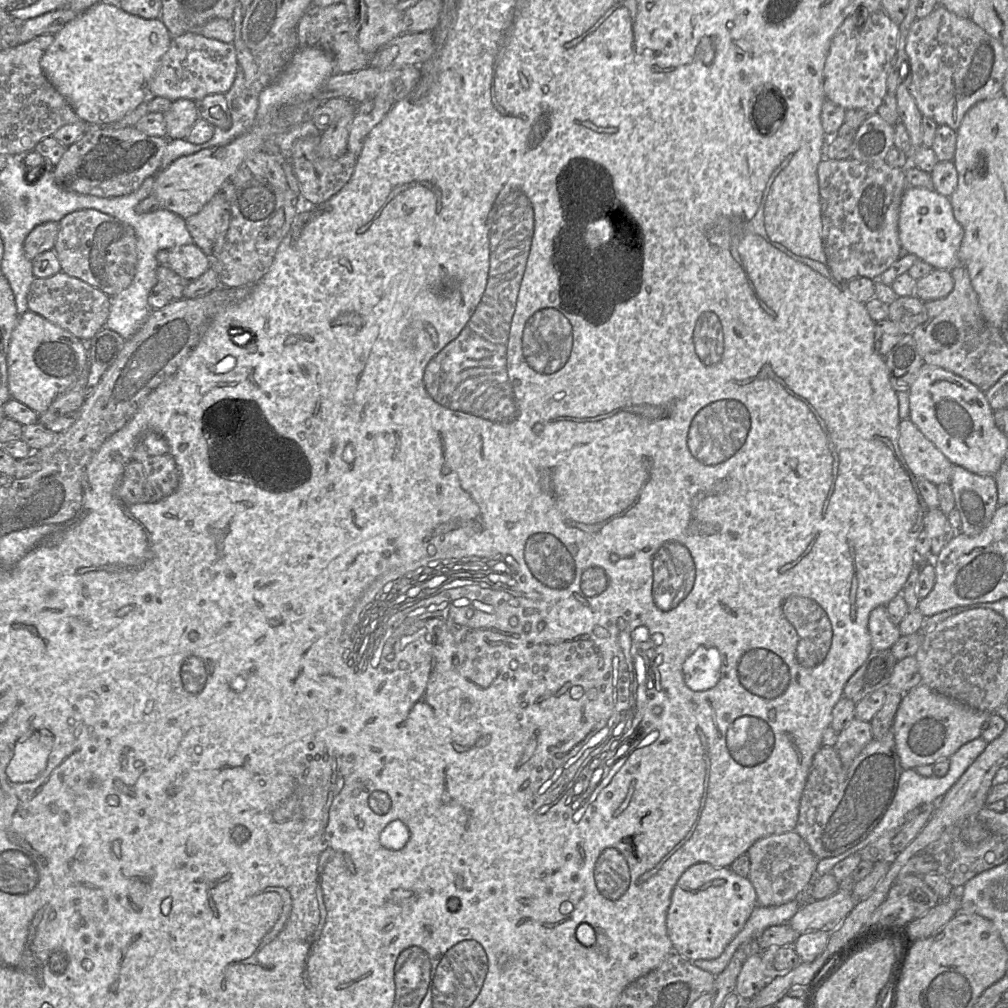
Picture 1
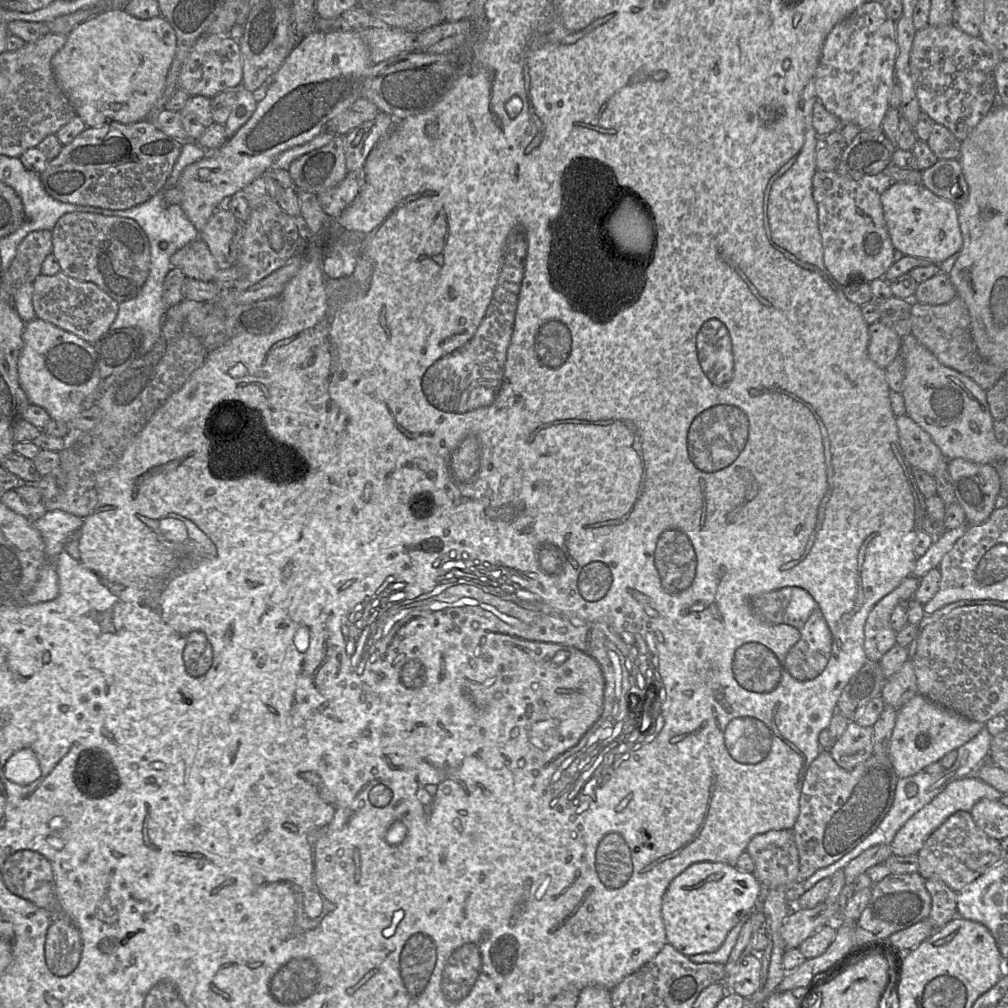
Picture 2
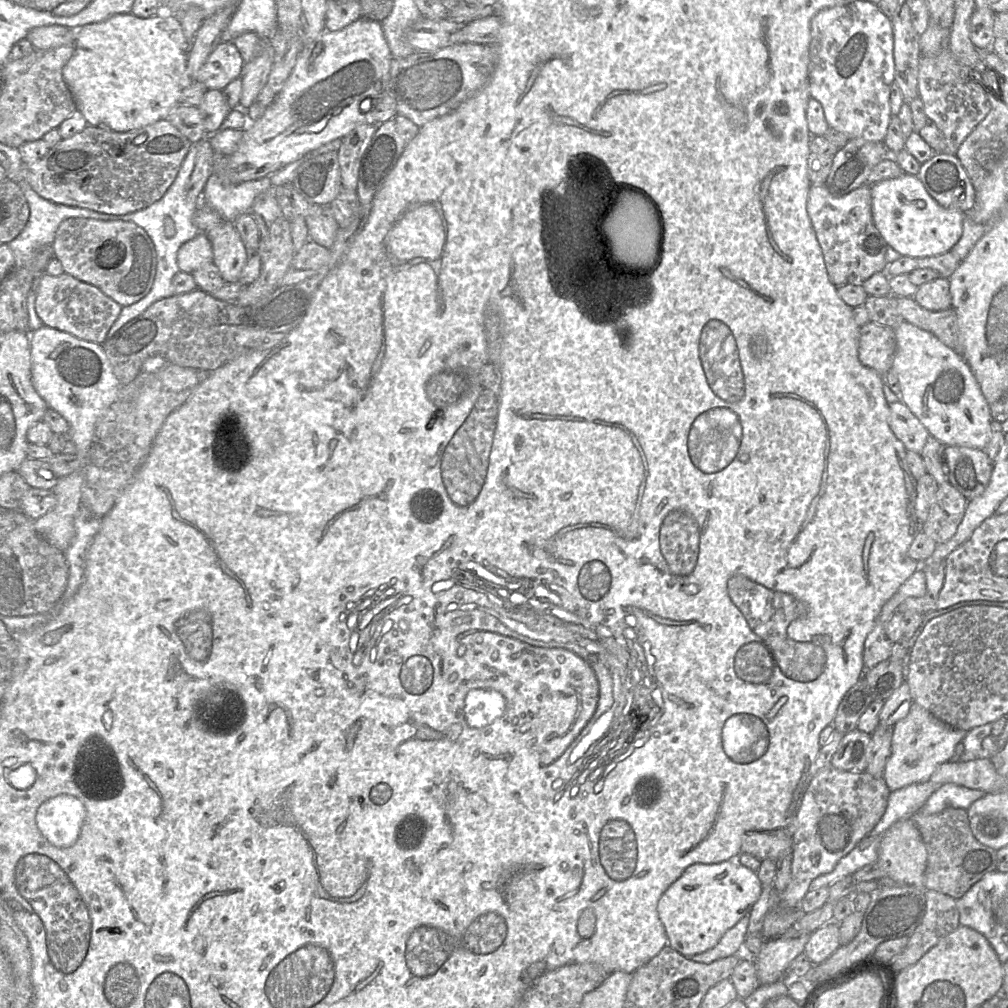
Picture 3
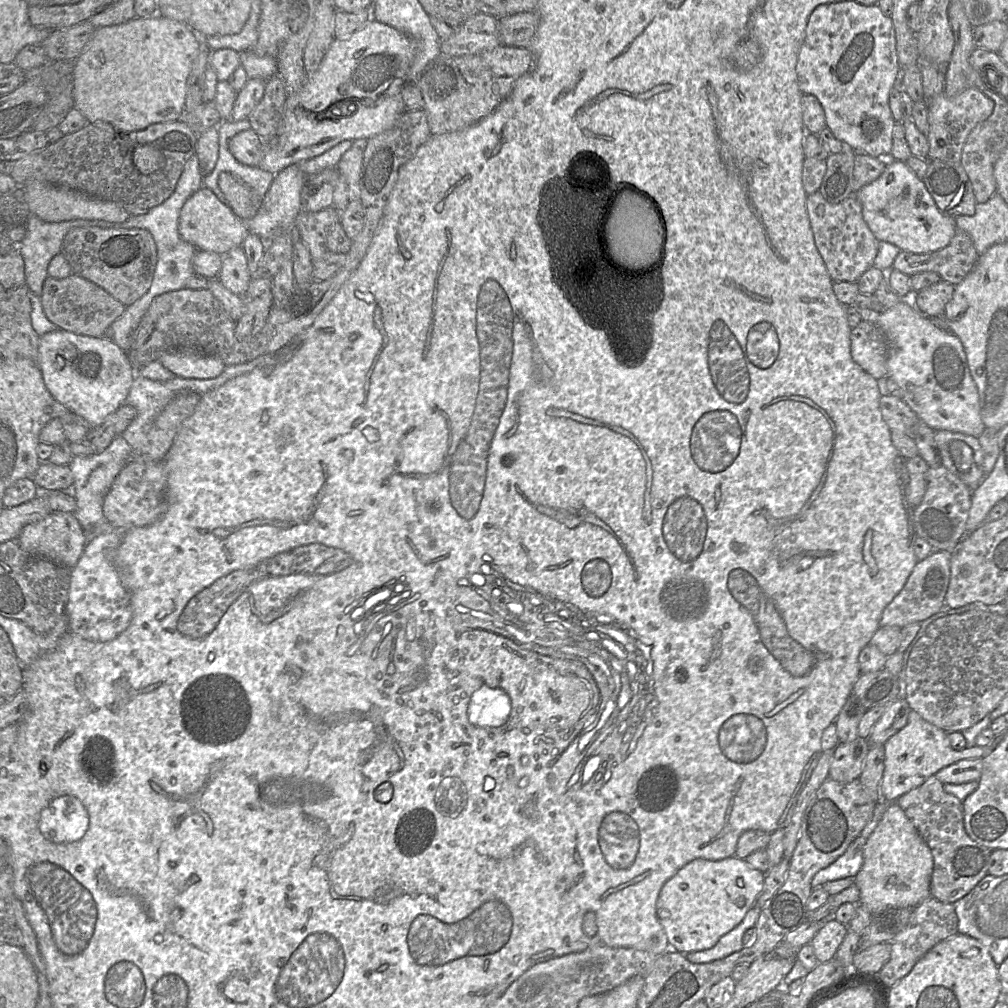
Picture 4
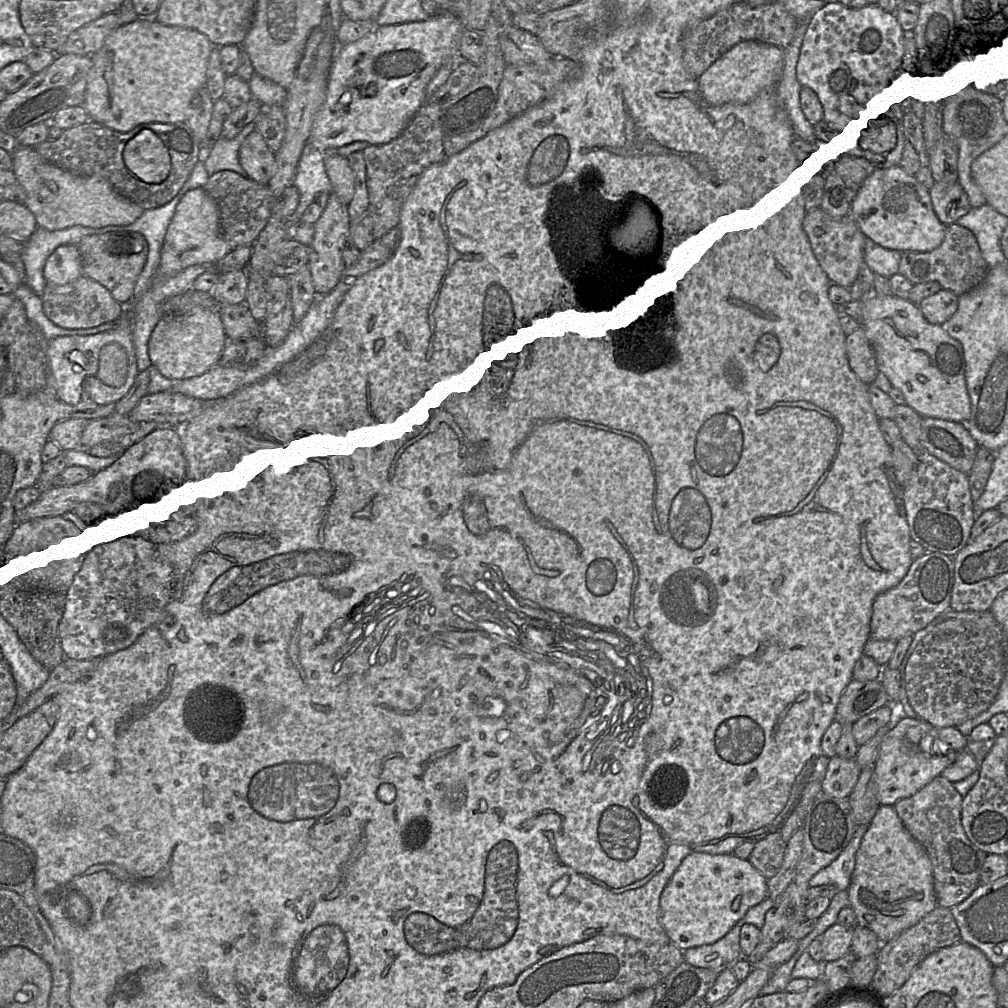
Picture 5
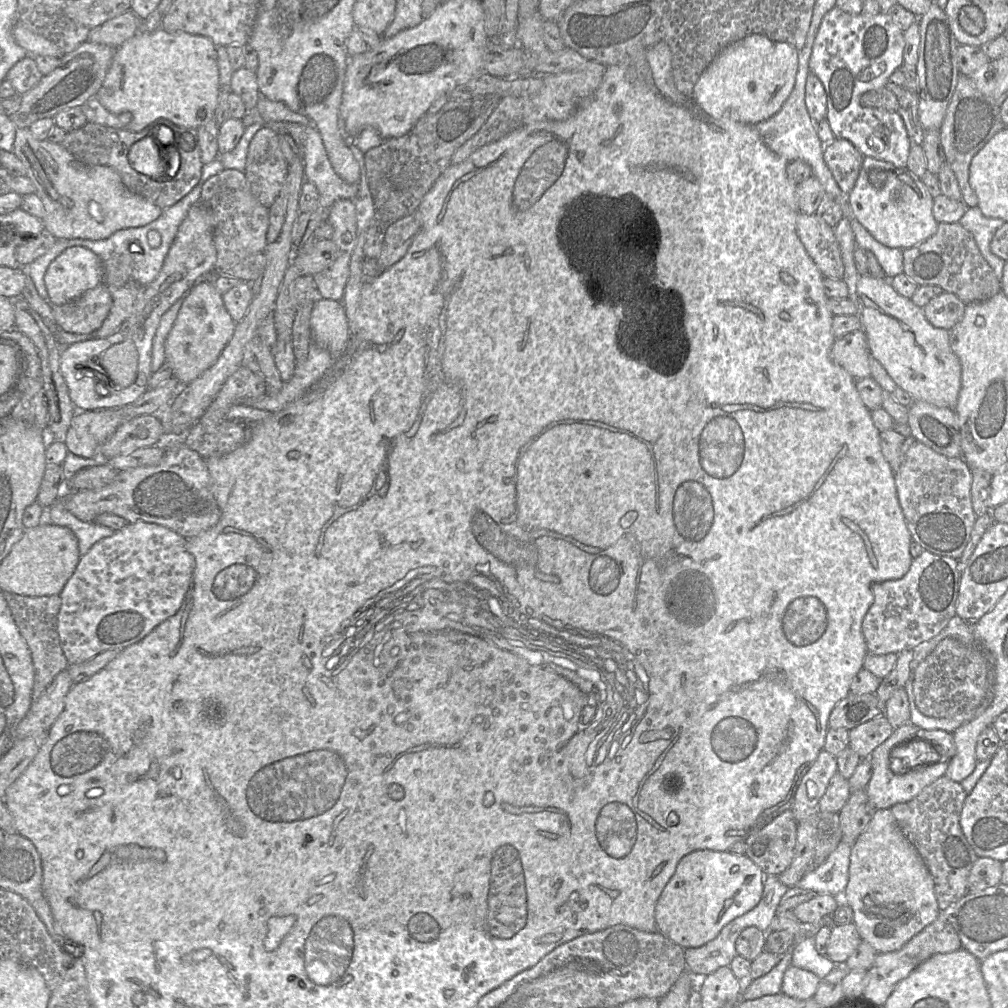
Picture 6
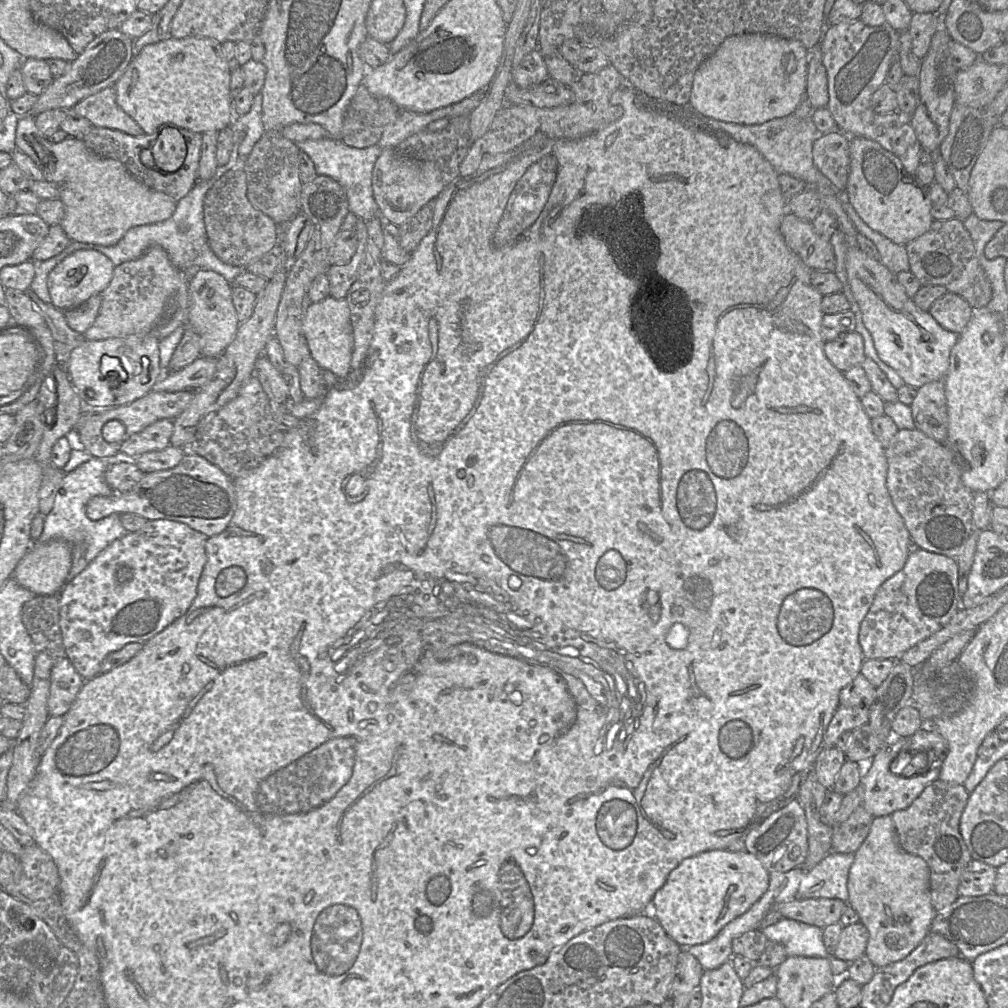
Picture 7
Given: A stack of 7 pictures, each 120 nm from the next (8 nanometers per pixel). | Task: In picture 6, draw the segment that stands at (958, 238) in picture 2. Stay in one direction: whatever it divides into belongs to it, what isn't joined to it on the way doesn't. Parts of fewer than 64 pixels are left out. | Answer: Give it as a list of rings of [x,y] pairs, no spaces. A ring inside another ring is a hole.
[[[864,157],[857,181],[847,198],[859,223],[887,247],[911,248],[937,231],[939,223],[933,216],[934,198],[921,179],[907,168],[897,168],[884,160]]]

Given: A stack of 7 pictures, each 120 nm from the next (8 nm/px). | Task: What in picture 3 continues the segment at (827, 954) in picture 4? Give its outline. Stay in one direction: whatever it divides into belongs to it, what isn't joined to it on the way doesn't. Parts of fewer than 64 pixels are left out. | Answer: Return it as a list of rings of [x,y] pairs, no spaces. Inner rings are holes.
[[[832,920],[811,933],[804,953],[812,964],[820,964],[840,946],[839,923]]]

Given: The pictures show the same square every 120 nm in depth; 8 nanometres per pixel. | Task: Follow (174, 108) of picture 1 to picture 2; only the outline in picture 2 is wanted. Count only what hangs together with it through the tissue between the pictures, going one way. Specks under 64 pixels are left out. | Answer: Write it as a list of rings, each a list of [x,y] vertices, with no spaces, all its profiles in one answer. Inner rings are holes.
[[[202,95],[191,96],[180,115],[188,137],[197,140],[213,123],[211,98]]]

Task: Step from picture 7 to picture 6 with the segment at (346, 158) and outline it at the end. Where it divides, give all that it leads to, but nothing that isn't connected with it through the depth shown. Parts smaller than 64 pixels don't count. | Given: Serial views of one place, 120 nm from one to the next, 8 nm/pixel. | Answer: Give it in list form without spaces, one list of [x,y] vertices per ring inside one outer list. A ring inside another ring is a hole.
[[[260,91],[256,108],[266,122],[264,126],[273,129],[279,135],[290,135],[301,149],[305,180],[316,186],[322,208],[329,209],[339,199],[354,200],[359,190],[359,183],[349,184],[337,175],[328,158],[322,137],[310,119],[290,110],[283,102],[267,99],[260,94]]]

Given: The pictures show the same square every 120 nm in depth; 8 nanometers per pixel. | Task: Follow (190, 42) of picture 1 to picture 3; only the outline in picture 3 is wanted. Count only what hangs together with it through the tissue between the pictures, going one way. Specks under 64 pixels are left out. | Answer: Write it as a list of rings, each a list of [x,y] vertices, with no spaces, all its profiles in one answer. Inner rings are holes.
[[[221,41],[196,75],[208,89],[223,90],[232,80],[241,77],[244,60],[232,41]]]

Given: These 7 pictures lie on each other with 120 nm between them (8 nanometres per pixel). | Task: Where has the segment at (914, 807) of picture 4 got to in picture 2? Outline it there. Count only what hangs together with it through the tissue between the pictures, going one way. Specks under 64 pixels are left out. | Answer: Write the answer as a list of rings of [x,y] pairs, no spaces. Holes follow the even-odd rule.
[[[958,811],[949,816],[925,841],[918,854],[918,873],[924,880],[940,882],[955,892],[959,892],[964,886],[976,880],[987,870],[1002,861],[1001,842],[989,837],[974,822],[971,814],[966,811]]]

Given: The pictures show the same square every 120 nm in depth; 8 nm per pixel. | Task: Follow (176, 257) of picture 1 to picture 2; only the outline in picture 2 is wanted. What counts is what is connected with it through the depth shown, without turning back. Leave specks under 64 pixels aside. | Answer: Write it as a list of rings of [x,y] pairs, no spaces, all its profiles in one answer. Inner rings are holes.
[[[200,238],[190,242],[189,249],[177,268],[186,277],[204,282],[213,282],[219,270],[208,246]]]

